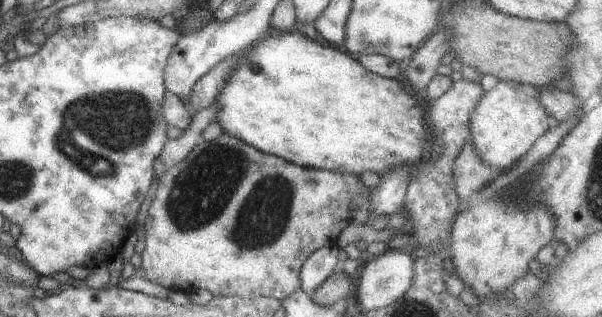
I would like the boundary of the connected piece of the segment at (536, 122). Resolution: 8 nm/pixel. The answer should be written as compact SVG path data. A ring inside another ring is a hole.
M499 81L495 88L485 91L469 115L469 136L466 140L475 148L479 160L502 171L514 169L519 159L547 132L552 119L549 112L537 102L538 88L509 81Z

